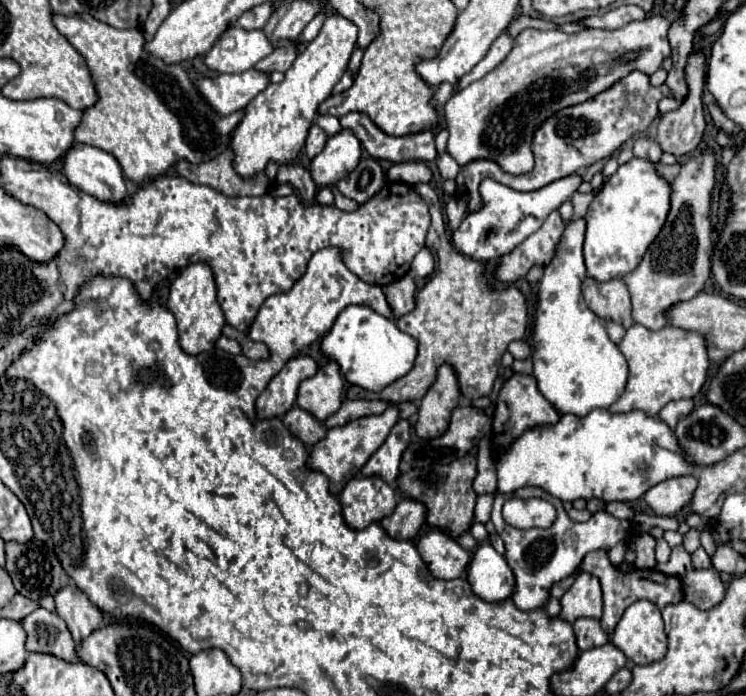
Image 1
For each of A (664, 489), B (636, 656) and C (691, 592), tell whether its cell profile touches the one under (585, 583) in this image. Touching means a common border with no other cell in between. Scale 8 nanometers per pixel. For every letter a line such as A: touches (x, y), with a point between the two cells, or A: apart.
A: apart
B: apart
C: apart

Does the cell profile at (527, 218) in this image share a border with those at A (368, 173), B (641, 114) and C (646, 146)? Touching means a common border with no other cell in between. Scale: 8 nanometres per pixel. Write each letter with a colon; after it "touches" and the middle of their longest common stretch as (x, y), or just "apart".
A: apart
B: touches (513, 188)
C: apart

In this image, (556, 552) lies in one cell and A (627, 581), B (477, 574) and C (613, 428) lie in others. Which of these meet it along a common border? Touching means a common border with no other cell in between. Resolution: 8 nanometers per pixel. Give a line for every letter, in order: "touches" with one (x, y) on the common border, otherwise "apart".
A: touches (590, 552)
B: touches (512, 573)
C: touches (532, 486)

